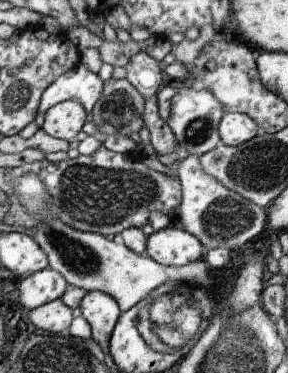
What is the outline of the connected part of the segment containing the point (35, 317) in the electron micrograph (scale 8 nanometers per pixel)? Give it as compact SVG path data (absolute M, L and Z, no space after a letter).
M57 299L31 310L28 314L30 322L53 335L60 334L73 324L72 309L68 308L62 299Z

